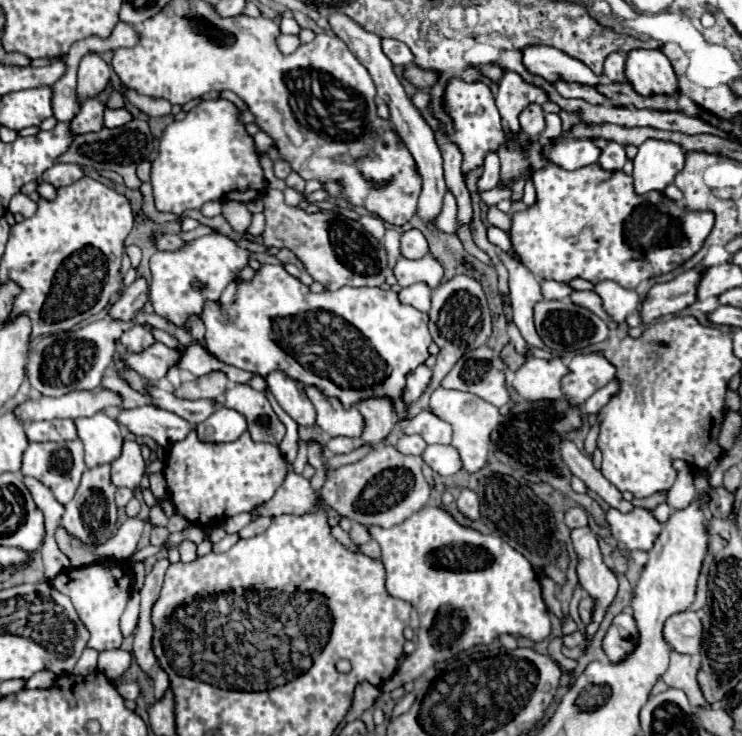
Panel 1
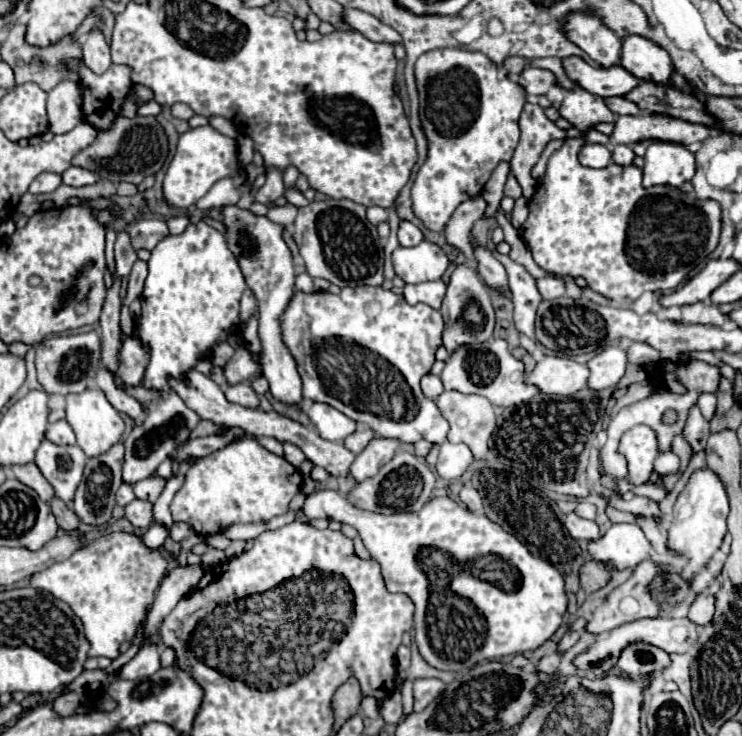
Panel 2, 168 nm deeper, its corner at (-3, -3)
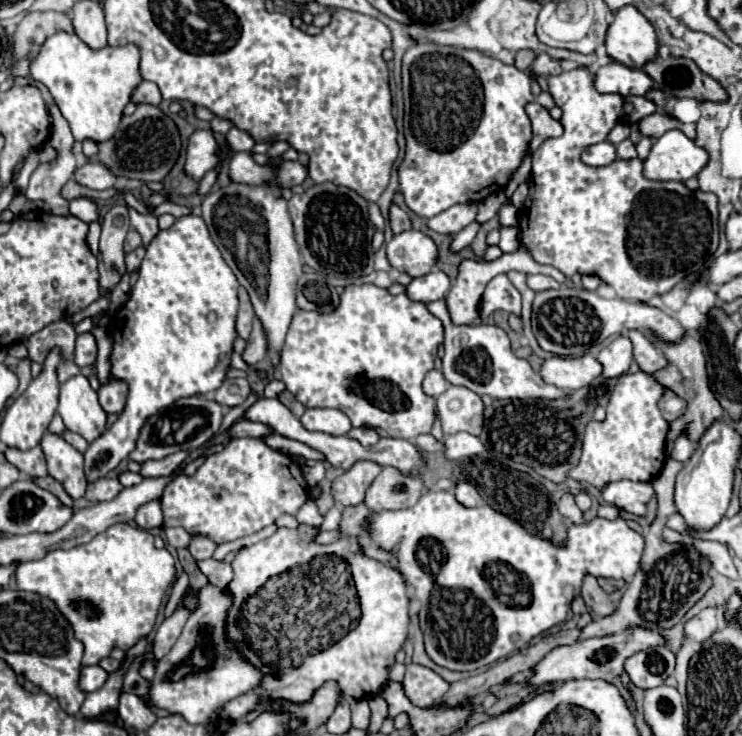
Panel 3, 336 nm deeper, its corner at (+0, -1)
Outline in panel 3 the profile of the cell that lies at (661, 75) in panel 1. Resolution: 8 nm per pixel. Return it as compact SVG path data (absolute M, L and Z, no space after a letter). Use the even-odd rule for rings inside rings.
M624 5L614 13L606 33L606 51L614 61L628 67L642 67L656 57L654 27L634 5Z

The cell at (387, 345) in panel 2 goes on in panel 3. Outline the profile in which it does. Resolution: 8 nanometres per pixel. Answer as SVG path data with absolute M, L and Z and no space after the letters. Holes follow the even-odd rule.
M348 285L340 297L340 305L332 313L316 313L316 311L302 311L298 309L294 313L294 319L290 323L290 331L286 335L282 353L280 353L280 381L284 381L286 389L304 405L304 407L332 407L340 409L348 415L354 427L372 427L378 431L380 437L396 437L396 439L416 439L422 433L430 433L430 427L434 423L434 405L436 401L422 391L422 379L428 371L434 369L434 359L438 355L438 347L444 341L444 327L438 317L434 317L424 303L412 301L406 293L402 295L390 295L388 289L376 287L376 285Z

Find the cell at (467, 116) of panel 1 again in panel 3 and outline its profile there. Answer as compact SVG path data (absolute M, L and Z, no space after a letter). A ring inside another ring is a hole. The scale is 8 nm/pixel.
M416 43L412 47L408 47L408 51L402 57L402 87L406 87L404 95L404 137L406 137L406 153L402 163L398 165L398 179L400 179L400 189L404 195L406 205L420 217L434 217L442 211L446 211L452 205L458 203L480 203L482 199L486 199L492 193L498 193L500 189L504 189L512 177L512 173L520 167L526 151L528 151L528 143L532 139L532 127L530 127L530 119L524 111L524 107L534 101L534 95L530 93L530 77L516 69L514 65L506 65L494 57L486 57L480 51L468 51L468 49L456 49L456 47L444 47L444 45L434 45L434 43Z

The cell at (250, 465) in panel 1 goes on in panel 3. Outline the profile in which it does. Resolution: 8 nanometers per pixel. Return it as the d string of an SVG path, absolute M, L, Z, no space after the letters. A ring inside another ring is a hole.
M230 439L220 451L210 455L194 475L176 477L160 499L164 527L184 527L190 535L204 535L216 545L252 535L280 515L296 515L308 501L308 483L296 459L268 447L262 439Z

